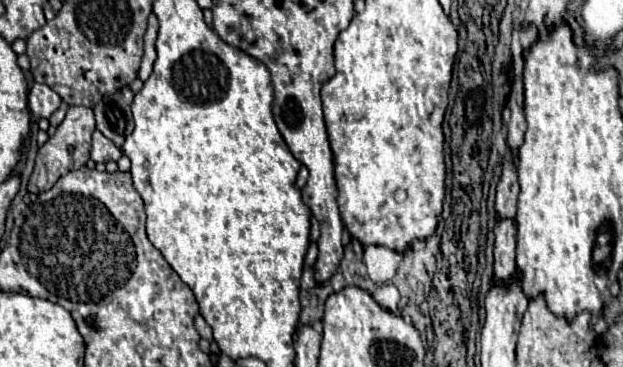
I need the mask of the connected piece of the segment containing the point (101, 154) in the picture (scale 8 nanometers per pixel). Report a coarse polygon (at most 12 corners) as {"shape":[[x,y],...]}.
{"shape":[[101,131],[93,133],[91,159],[95,163],[117,161],[121,149]]}

